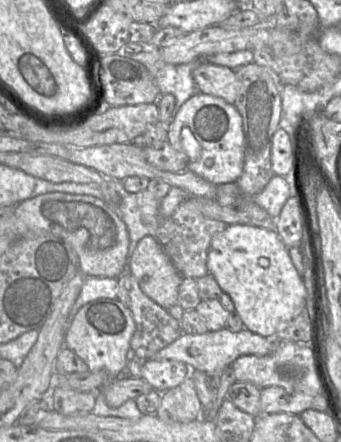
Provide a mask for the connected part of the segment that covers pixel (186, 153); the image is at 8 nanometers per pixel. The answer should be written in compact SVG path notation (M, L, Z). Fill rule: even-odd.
M203 93L191 96L178 110L167 128L167 141L177 152L177 157L187 163L187 170L214 185L237 182L243 172L245 138L242 117L233 104Z

